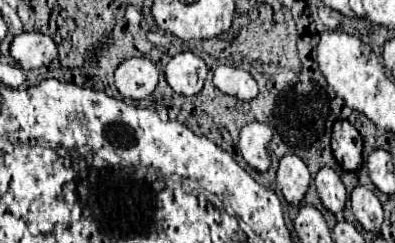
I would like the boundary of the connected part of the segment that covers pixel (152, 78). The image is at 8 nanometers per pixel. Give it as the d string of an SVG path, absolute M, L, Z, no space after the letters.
M147 57L127 59L115 71L115 85L119 93L127 99L147 99L157 87L159 71L155 63Z

